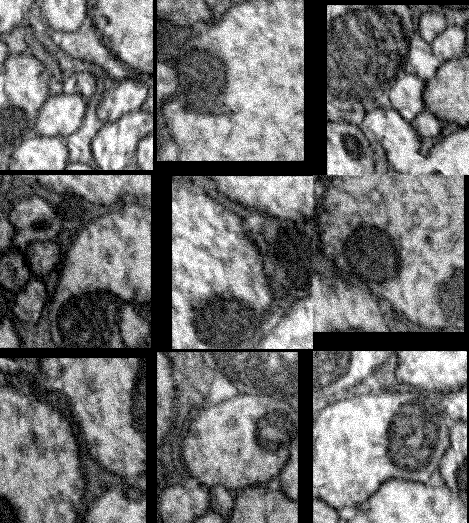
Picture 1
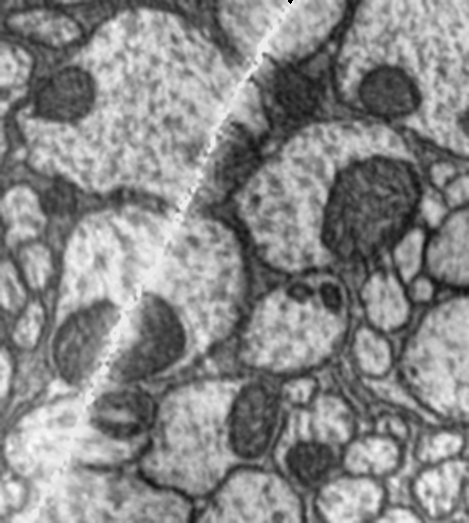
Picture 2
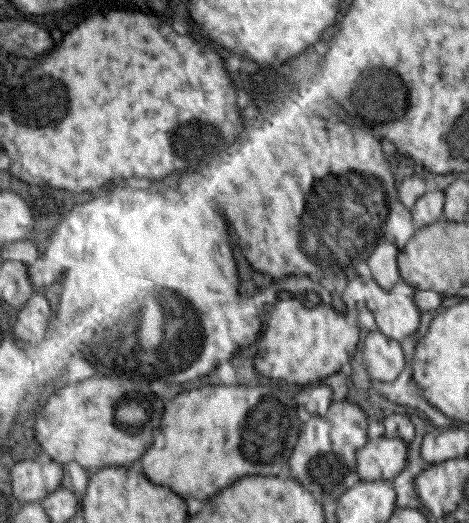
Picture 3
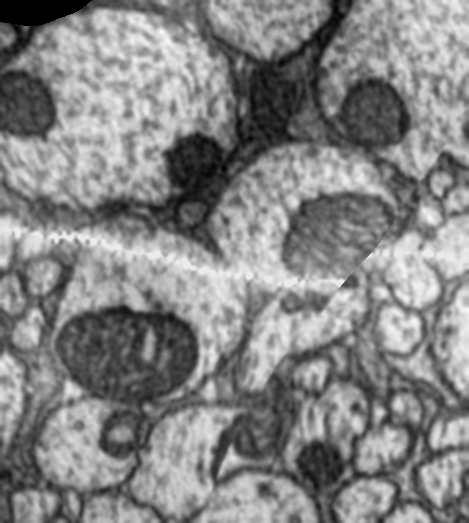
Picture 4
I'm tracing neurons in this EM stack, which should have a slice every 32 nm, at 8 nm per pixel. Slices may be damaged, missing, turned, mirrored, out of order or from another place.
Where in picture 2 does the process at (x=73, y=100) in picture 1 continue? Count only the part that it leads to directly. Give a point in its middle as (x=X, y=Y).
(x=371, y=455)

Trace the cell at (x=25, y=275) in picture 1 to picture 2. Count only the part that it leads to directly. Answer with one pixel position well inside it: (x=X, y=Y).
(x=8, y=287)

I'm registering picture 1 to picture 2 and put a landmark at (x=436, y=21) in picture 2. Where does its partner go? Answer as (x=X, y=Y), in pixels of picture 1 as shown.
(x=428, y=191)

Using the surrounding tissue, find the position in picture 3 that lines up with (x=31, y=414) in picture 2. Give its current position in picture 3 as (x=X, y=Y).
(x=59, y=397)

